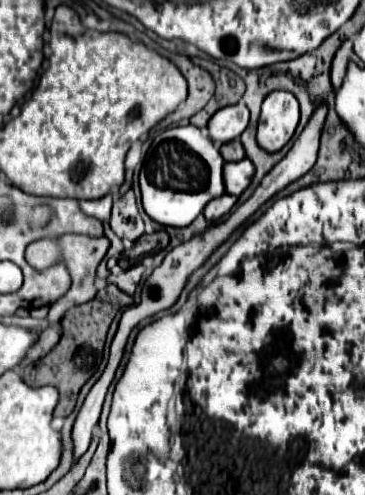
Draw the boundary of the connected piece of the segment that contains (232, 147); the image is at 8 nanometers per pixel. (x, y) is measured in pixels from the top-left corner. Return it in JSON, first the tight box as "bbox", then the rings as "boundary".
{"bbox":[220,140,246,162],"boundary":[[[232,140],[232,142],[222,144],[220,146],[220,154],[222,154],[222,158],[226,162],[238,162],[238,160],[242,160],[246,156],[244,154],[244,148],[242,148],[242,144],[238,140]]]}

